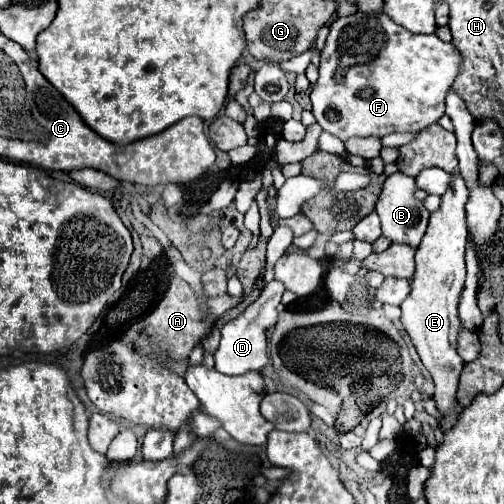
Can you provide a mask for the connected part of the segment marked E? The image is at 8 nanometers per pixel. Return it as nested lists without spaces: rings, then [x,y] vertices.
[[[460,172],[452,174],[450,188],[442,196],[442,204],[436,212],[430,214],[428,230],[416,252],[416,274],[410,280],[410,294],[400,304],[402,308],[402,326],[410,336],[424,368],[430,372],[436,392],[434,400],[446,420],[442,422],[442,430],[454,426],[460,406],[456,402],[458,378],[464,368],[464,360],[458,356],[458,332],[464,330],[462,320],[458,318],[458,302],[464,290],[466,266],[464,266],[464,246],[468,238],[466,228],[466,200],[470,198],[470,190],[466,180],[462,180]]]

